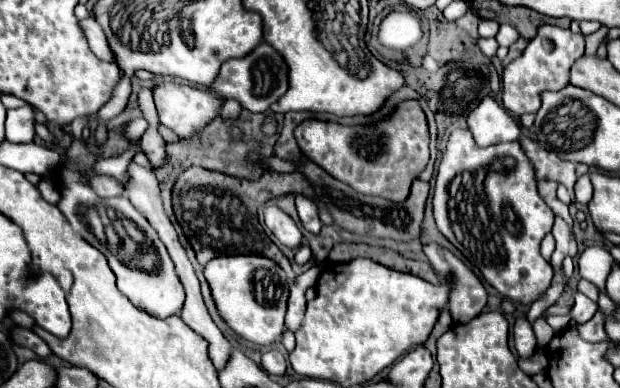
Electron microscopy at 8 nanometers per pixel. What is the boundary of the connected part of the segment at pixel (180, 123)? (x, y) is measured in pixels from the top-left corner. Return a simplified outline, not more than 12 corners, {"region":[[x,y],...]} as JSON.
{"region":[[261,42],[221,64],[207,88],[159,82],[159,122],[199,136],[227,100],[263,114],[287,92],[281,56]]}

